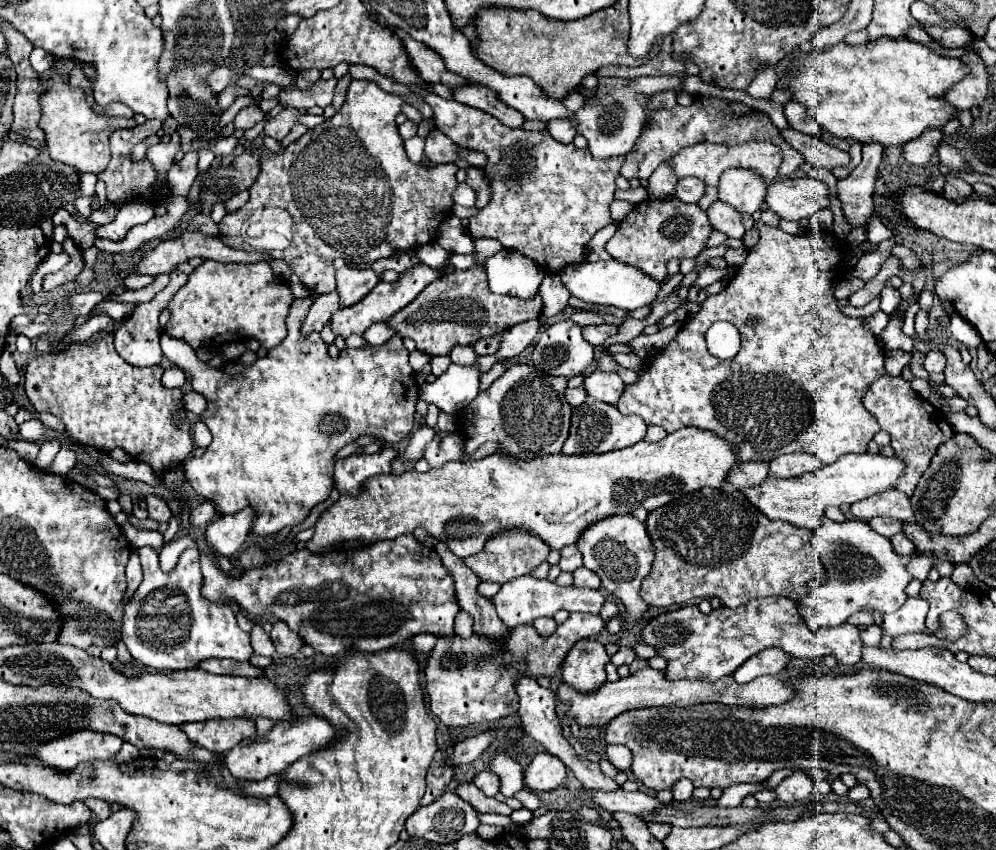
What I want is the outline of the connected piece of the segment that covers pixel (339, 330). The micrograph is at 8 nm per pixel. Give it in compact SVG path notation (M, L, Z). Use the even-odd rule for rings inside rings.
M414 264L412 268L408 268L406 272L402 272L396 282L390 282L390 284L388 282L378 282L376 288L368 296L364 296L364 300L360 300L356 306L340 308L340 312L336 312L332 316L332 330L334 330L334 334L336 336L344 336L344 338L348 338L350 334L364 334L370 324L388 320L388 316L396 314L400 308L404 308L406 304L410 304L430 282L434 282L436 278L444 276L450 270L452 270L450 266L446 266L446 268L442 268L438 272L436 268L430 268L426 264Z

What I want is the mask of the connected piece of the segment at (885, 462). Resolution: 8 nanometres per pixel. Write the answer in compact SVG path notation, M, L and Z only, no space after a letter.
M868 452L866 454L848 454L848 456L842 456L840 460L836 460L836 464L820 466L816 472L798 476L798 478L790 478L790 480L780 480L780 478L768 476L762 484L744 488L740 492L770 520L790 522L798 528L808 528L814 532L828 506L854 504L856 500L862 500L876 492L894 488L902 470L904 470L904 462L898 460L896 456L886 458L882 454L874 456Z

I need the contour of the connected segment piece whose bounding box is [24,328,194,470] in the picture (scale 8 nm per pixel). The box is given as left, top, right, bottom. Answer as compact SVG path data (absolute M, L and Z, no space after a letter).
M106 328L98 330L86 342L68 346L60 354L42 354L38 362L30 362L24 374L24 390L28 402L36 412L48 412L60 416L60 420L66 426L66 434L74 442L90 444L92 448L98 448L102 452L112 452L114 448L122 448L128 456L132 456L138 462L150 464L154 470L174 470L186 460L194 444L186 420L180 428L172 424L172 410L180 406L178 400L182 398L182 392L176 388L174 390L164 388L160 382L162 372L164 372L162 366L136 368L120 360L114 348L114 332Z

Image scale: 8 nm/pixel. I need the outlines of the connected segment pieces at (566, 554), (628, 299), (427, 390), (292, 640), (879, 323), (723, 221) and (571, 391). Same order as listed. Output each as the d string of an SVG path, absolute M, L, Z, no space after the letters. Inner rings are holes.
M566 546L560 550L560 570L566 570L566 572L574 572L578 566L582 566L582 554L576 546Z
M586 260L582 264L564 268L564 272L560 272L560 278L564 286L570 290L570 294L574 294L576 298L590 302L590 304L614 306L622 310L636 310L640 306L650 306L658 298L658 292L662 288L660 282L652 280L644 272L628 264L616 262L616 260L608 260L608 262L588 262Z
M450 364L432 384L420 386L420 398L428 404L436 404L442 412L460 412L478 396L480 376L482 372L476 366Z
M274 622L274 630L270 632L270 636L280 656L296 656L298 648L304 644L300 642L300 636L296 636L284 622Z
M876 310L872 316L864 318L864 324L868 326L870 332L874 332L874 336L878 336L888 326L888 322L890 322L890 316L884 314L882 310Z
M720 200L708 208L708 218L712 228L726 234L728 238L742 238L746 232L742 224L742 214Z
M566 388L566 400L568 404L574 408L574 406L580 406L584 400L586 400L586 392L584 388Z

